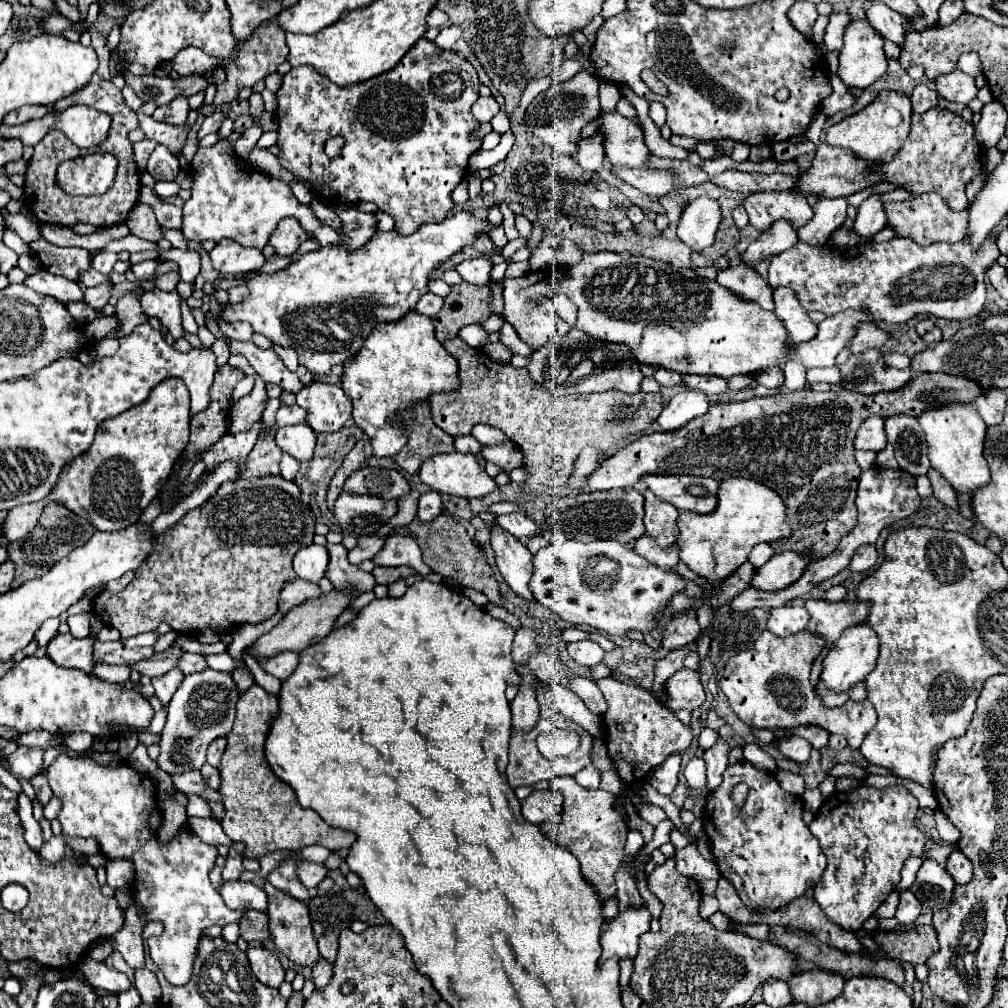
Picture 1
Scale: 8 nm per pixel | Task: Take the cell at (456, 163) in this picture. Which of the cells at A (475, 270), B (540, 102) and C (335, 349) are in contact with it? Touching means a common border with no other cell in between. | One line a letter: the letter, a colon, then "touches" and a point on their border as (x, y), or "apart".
A: apart
B: apart
C: touches (420, 226)

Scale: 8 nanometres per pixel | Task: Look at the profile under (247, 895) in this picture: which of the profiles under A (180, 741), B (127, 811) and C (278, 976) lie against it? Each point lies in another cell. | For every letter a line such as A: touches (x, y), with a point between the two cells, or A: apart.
A: apart
B: touches (226, 904)
C: apart

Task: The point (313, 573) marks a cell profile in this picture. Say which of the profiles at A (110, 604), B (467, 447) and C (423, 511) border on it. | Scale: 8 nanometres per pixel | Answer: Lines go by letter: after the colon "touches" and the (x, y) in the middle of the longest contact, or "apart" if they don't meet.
A: touches (294, 556)
B: apart
C: apart

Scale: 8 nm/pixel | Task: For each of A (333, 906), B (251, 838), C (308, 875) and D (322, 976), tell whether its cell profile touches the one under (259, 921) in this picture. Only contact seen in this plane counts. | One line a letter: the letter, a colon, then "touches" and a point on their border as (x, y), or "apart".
A: apart
B: apart
C: apart
D: apart

